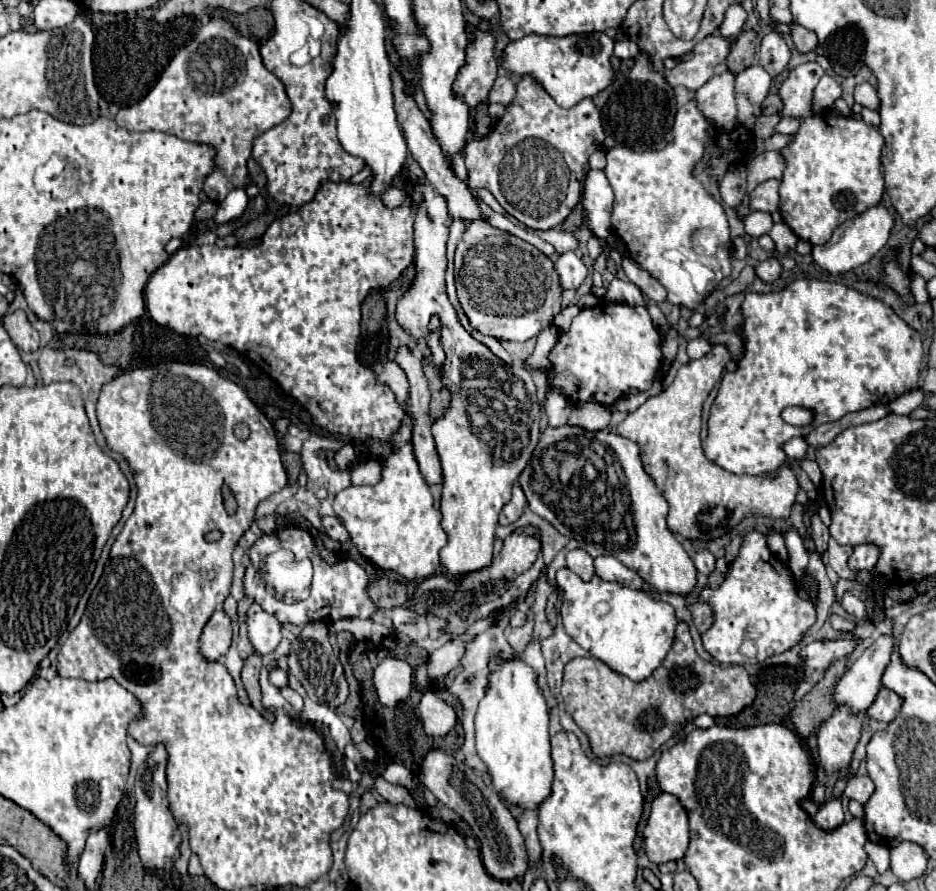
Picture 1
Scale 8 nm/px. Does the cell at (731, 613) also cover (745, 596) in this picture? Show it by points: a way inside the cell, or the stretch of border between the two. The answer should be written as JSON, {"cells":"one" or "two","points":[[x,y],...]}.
{"cells":"one","points":[[738,606]]}

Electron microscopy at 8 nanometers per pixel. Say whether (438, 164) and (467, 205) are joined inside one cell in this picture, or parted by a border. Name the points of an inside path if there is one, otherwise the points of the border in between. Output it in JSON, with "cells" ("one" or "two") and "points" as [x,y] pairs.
{"cells":"one","points":[[454,185]]}

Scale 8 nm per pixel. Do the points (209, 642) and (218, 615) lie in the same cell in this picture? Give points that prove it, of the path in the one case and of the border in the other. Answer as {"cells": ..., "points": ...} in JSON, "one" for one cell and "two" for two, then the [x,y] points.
{"cells":"one","points":[[219,630]]}

